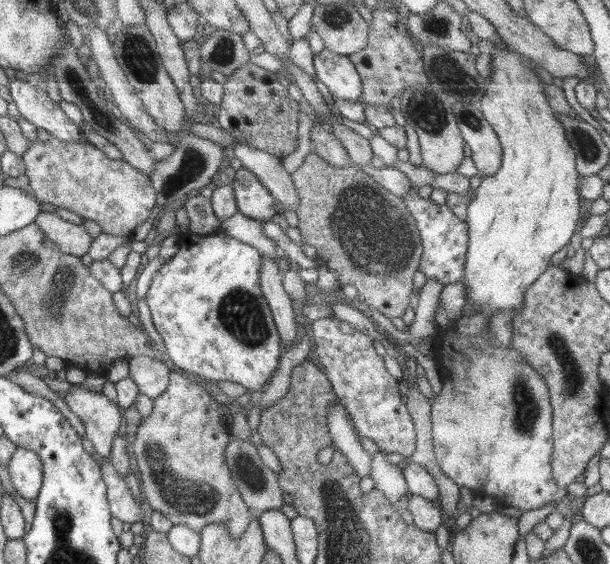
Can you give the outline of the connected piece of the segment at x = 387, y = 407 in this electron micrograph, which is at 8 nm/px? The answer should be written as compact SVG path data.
M321 318L312 321L312 353L325 369L338 402L349 413L358 435L373 439L386 453L399 453L405 457L402 474L411 494L438 503L439 491L435 478L418 463L410 461L416 446L416 431L409 410L403 401L402 383L386 368L384 359L376 352L373 340L359 332L351 324L337 318Z

